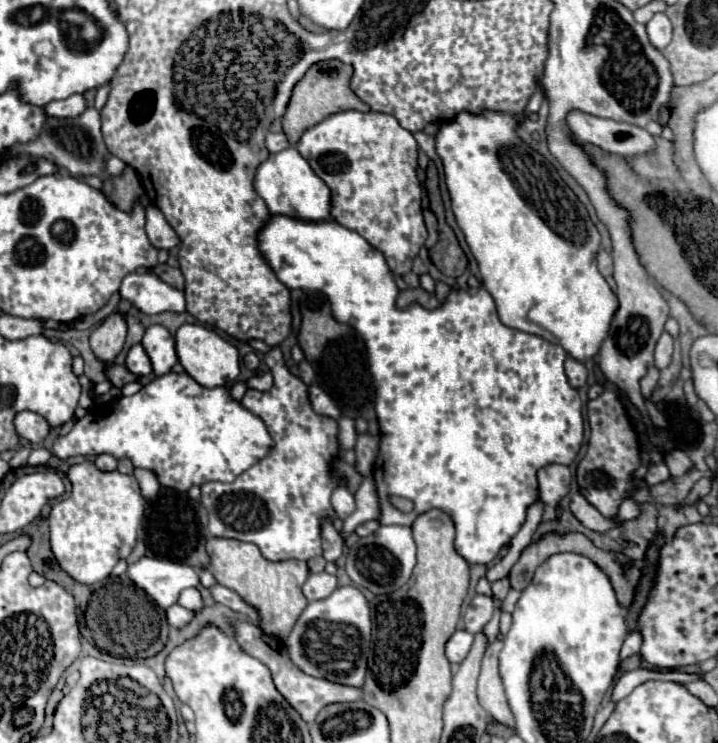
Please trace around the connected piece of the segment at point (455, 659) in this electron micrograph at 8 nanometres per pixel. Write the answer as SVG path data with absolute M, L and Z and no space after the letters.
M458 629L448 641L446 641L446 657L450 663L462 663L468 655L470 647L474 643L474 635L466 629Z

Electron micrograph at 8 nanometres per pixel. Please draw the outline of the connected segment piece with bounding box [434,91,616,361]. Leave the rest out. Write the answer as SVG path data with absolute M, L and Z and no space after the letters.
M538 91L522 113L482 111L472 115L460 111L450 121L438 125L434 149L444 165L444 179L452 201L452 213L462 229L468 247L478 263L482 283L494 297L500 321L506 327L532 333L564 347L564 351L580 361L594 357L608 333L608 323L616 311L616 295L594 269L600 233L584 211L574 191L562 181L552 163L526 145L518 137L520 117L528 117L540 109L544 95Z

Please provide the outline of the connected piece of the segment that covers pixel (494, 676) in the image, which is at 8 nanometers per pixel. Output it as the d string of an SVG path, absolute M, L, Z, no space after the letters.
M496 639L486 649L486 655L482 659L482 669L478 677L478 699L482 707L498 721L508 727L514 727L514 715L510 711L510 705L506 701L504 685L500 679L500 663L498 653L502 649L502 641Z

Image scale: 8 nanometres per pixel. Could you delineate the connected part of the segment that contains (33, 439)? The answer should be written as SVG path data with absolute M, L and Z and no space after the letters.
M32 411L18 413L16 419L14 419L14 425L16 425L18 435L28 439L32 445L42 445L44 439L48 437L48 433L50 433L48 421L40 415L32 413Z

